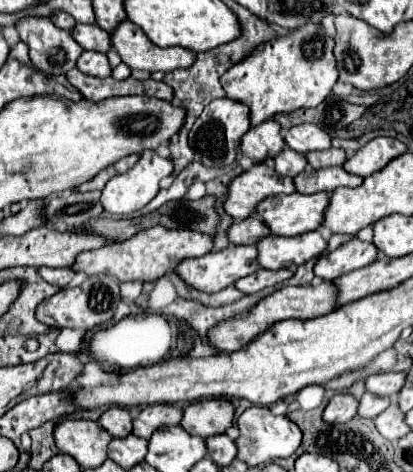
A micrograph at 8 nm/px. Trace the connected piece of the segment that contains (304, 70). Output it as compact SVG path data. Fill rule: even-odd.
M300 26L288 36L264 42L238 66L230 66L220 78L226 96L246 102L250 106L252 126L262 124L278 112L292 112L302 106L318 106L332 90L338 80L336 58L334 58L334 38L326 36L324 26Z

